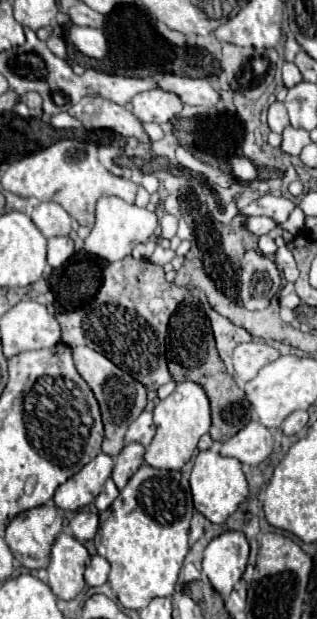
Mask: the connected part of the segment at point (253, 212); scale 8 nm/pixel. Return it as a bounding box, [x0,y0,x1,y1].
[239,194,295,222]

